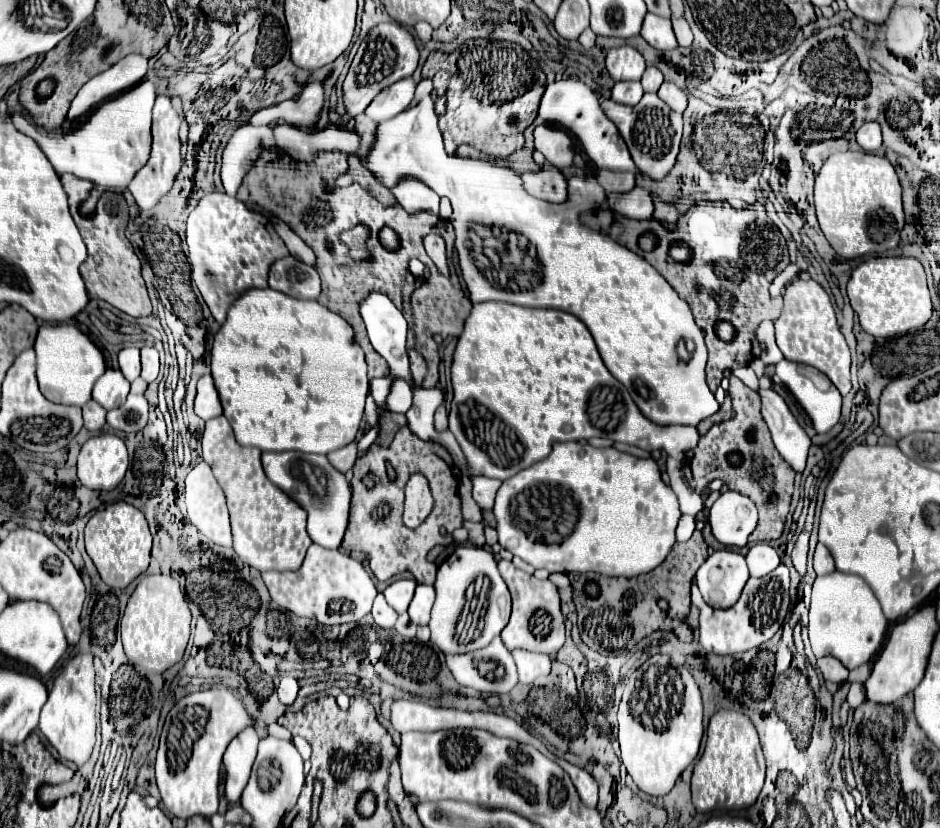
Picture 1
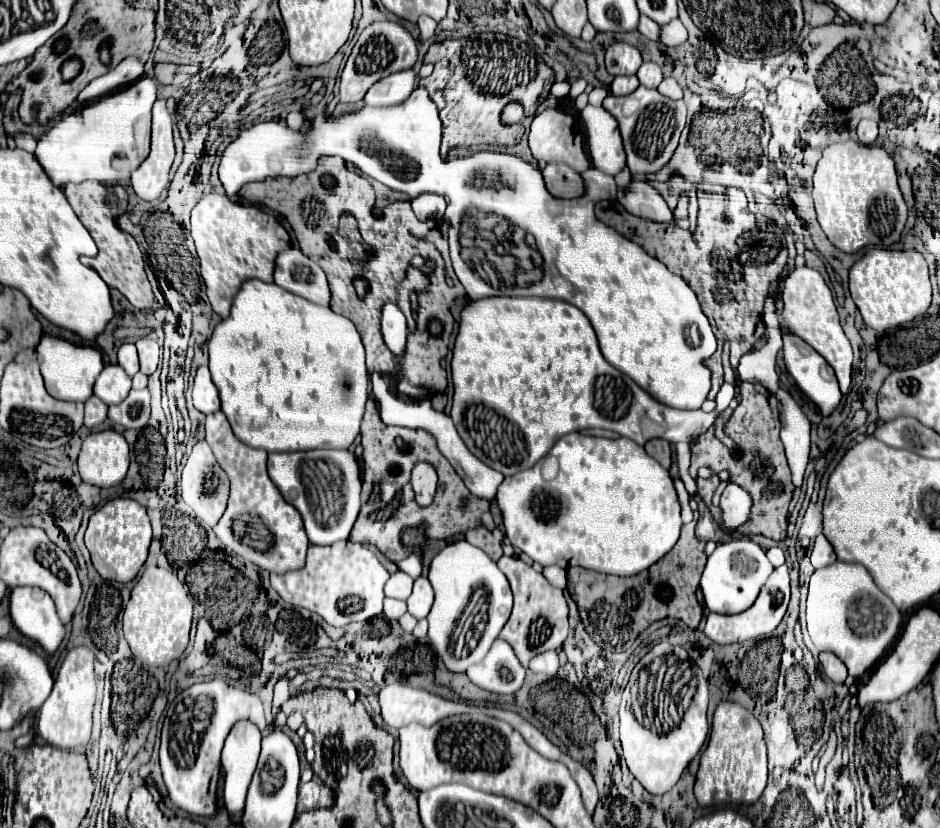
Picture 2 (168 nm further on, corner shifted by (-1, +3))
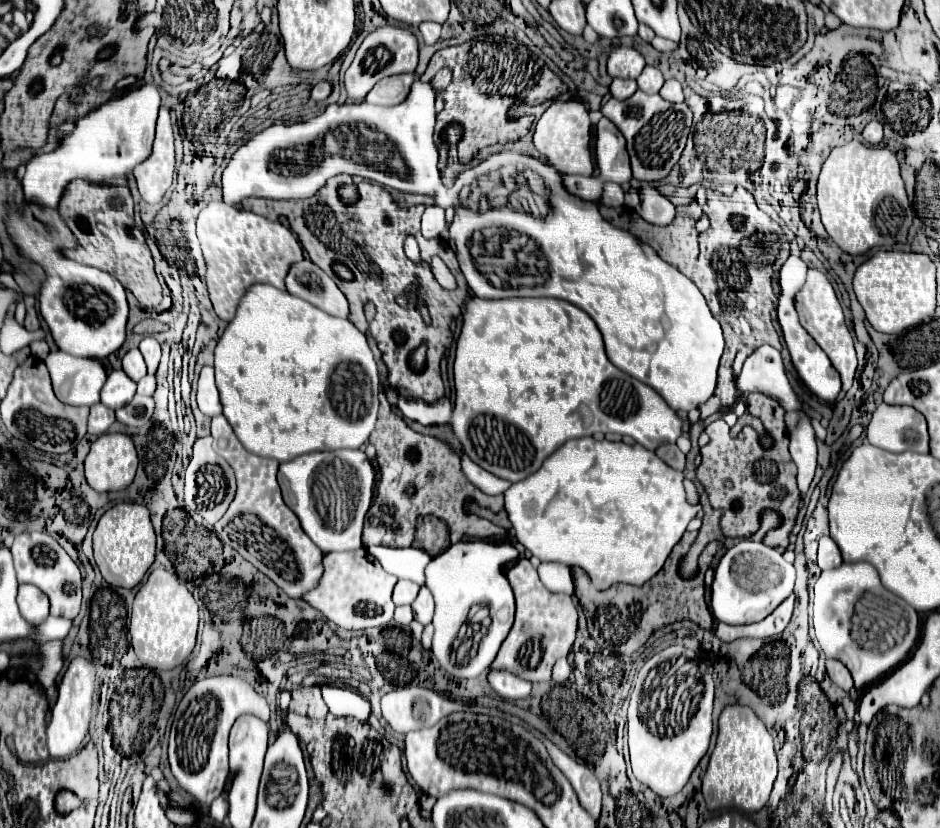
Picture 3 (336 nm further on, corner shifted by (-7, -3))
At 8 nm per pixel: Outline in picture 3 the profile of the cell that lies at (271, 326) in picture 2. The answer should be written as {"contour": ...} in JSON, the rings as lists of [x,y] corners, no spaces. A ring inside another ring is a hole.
{"contour":[[[252,285],[246,291],[240,299],[236,317],[218,339],[214,369],[224,417],[244,449],[260,457],[284,463],[312,451],[360,449],[374,431],[382,385],[366,335],[348,319],[332,317],[288,291],[280,291],[272,285]]]}

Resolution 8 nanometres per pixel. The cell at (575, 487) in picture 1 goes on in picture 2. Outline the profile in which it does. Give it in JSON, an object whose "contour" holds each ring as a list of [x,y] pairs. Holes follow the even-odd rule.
{"contour":[[[570,433],[570,435],[564,435],[556,441],[550,455],[556,457],[556,461],[558,461],[558,475],[554,479],[550,479],[550,481],[544,479],[542,473],[540,473],[540,463],[536,463],[532,469],[526,469],[526,471],[520,471],[520,473],[512,475],[512,477],[506,477],[502,481],[502,485],[498,487],[498,495],[496,495],[498,507],[500,507],[502,517],[504,517],[506,537],[510,539],[510,543],[516,549],[526,553],[532,561],[536,561],[544,567],[546,565],[558,565],[562,569],[568,569],[568,567],[578,565],[578,567],[594,569],[594,571],[608,573],[608,575],[628,577],[628,575],[638,575],[640,571],[648,569],[650,565],[654,565],[658,559],[662,559],[676,545],[676,541],[680,537],[680,527],[682,527],[680,503],[678,503],[678,497],[676,497],[676,489],[674,489],[670,473],[656,459],[652,459],[644,451],[644,447],[640,447],[632,439],[624,439],[624,437],[620,437],[620,439],[602,439],[602,437],[588,437],[588,435],[580,435],[580,433]]]}

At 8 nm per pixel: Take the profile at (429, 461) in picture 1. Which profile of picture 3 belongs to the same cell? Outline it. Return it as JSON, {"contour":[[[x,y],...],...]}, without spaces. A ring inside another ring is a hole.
{"contour":[[[380,395],[380,413],[370,443],[376,447],[376,461],[380,467],[378,493],[372,501],[372,507],[366,513],[362,543],[386,545],[386,547],[410,547],[414,541],[414,523],[420,515],[434,515],[448,523],[450,541],[458,543],[464,537],[478,539],[496,539],[504,537],[506,531],[494,523],[480,519],[464,509],[466,501],[476,501],[480,507],[492,507],[492,497],[478,491],[460,467],[460,457],[436,437],[420,435],[412,431],[400,415],[396,415],[386,401],[386,395]]]}

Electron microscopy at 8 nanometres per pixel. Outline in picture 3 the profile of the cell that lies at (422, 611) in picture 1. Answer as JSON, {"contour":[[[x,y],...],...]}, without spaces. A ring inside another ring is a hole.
{"contour":[[[426,587],[420,589],[416,601],[412,603],[412,611],[414,611],[414,619],[420,621],[422,625],[428,625],[432,621],[434,615],[434,599],[430,595],[430,591]]]}

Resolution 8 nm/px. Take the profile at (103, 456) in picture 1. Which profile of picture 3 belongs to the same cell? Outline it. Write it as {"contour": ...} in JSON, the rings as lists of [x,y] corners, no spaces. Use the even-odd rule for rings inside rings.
{"contour":[[[104,433],[92,443],[84,467],[92,489],[120,491],[126,489],[136,475],[138,453],[128,435]]]}

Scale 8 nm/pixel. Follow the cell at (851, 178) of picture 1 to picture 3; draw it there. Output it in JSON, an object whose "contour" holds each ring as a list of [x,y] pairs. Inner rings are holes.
{"contour":[[[850,141],[842,147],[832,149],[830,157],[824,161],[818,179],[818,207],[828,235],[840,249],[850,255],[864,255],[872,247],[890,249],[894,243],[906,243],[906,233],[914,219],[914,211],[906,197],[896,155],[886,147],[868,147],[860,141]]]}

